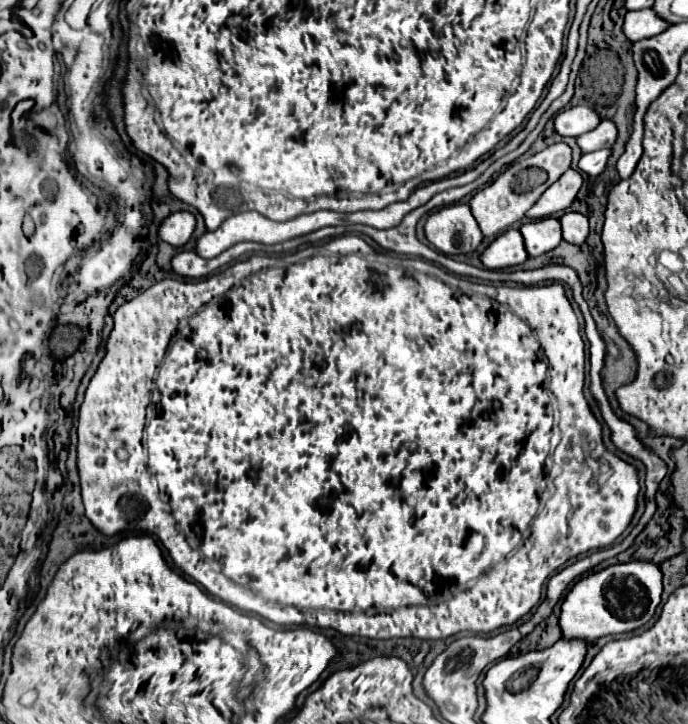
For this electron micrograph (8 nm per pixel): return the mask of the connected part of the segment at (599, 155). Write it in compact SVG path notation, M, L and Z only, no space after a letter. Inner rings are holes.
M601 149L601 151L593 151L593 153L585 153L579 161L579 171L583 171L585 175L597 177L605 171L607 161L611 157L611 149Z

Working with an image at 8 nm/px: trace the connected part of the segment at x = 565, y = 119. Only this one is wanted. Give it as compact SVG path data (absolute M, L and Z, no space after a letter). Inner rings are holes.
M591 105L567 107L555 115L555 131L563 137L579 137L587 131L593 131L601 123L601 115Z

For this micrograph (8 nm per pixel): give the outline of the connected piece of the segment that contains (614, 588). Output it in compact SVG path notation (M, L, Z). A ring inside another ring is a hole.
M629 561L589 573L573 585L561 605L559 625L563 637L595 641L603 635L639 629L655 615L655 609L661 603L661 593L663 573L659 565L651 561Z

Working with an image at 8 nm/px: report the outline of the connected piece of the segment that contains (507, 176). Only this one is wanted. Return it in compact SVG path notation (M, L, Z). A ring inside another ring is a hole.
M567 143L549 145L533 157L517 159L491 185L483 187L469 203L473 217L477 219L483 235L495 237L495 235L503 233L507 227L511 227L515 221L523 219L525 213L537 203L537 199L571 167L571 153L573 151Z

